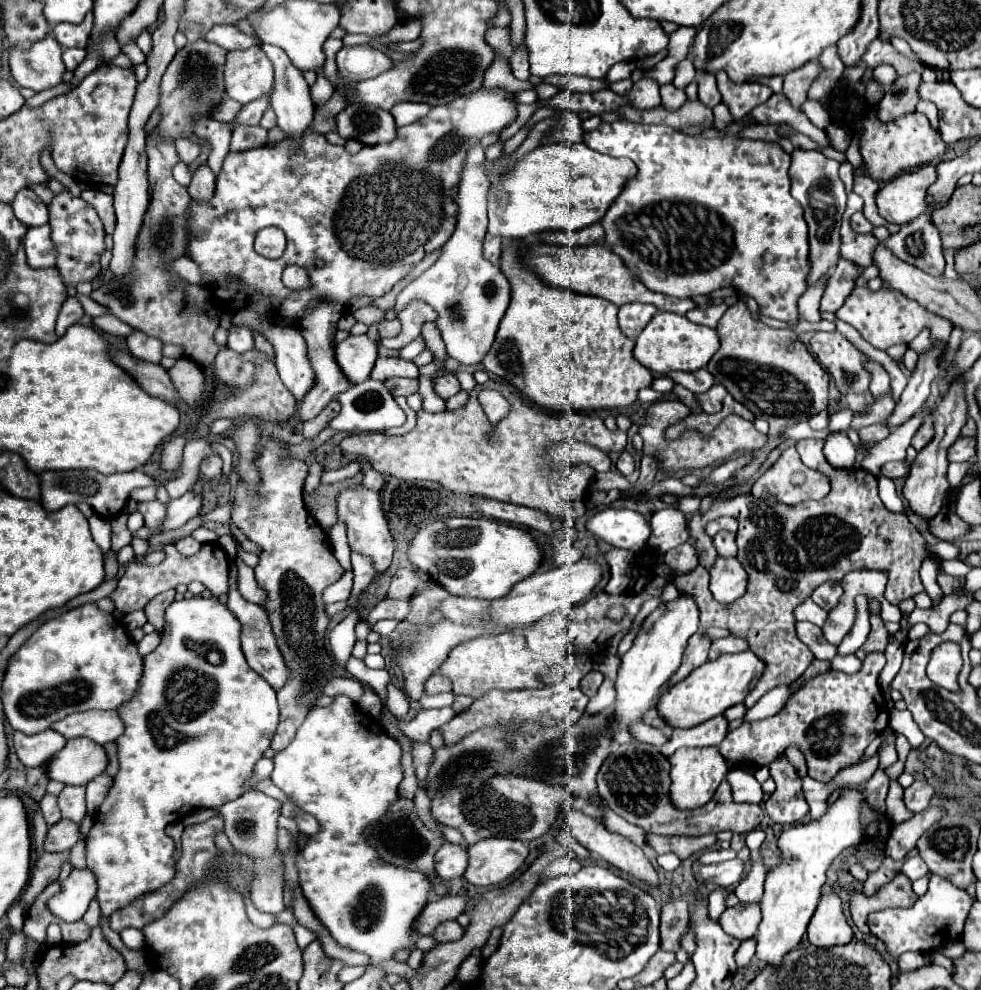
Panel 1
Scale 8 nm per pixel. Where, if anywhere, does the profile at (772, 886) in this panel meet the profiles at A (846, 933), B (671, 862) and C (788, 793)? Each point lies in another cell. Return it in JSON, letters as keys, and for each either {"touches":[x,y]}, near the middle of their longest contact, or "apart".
{"A":{"touches":[814,911]},"B":"apart","C":{"touches":[795,822]}}

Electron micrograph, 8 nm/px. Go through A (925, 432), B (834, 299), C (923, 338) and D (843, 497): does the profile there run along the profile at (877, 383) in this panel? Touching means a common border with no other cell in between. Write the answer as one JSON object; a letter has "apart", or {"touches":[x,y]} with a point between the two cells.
{"A":"apart","B":"apart","C":"apart","D":"apart"}

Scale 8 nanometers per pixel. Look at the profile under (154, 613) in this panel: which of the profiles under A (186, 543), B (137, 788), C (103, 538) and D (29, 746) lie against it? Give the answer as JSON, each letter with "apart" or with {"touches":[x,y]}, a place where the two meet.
{"A":"apart","B":{"touches":[164,615]},"C":"apart","D":"apart"}

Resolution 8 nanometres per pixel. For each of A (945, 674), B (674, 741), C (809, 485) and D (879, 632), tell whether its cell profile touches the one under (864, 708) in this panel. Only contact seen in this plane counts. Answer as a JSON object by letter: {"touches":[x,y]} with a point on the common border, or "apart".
{"A":"apart","B":{"touches":[722,739]},"C":"apart","D":{"touches":[872,652]}}

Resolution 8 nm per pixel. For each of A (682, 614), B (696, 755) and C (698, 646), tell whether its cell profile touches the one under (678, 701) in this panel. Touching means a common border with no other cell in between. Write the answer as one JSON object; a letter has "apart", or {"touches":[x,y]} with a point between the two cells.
{"A":{"touches":[657,700]},"B":"apart","C":{"touches":[688,675]}}

